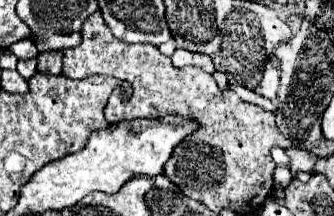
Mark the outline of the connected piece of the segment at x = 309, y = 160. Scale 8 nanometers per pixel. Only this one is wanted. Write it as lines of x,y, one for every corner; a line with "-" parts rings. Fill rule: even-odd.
290,147
290,149
286,149
286,155
290,157
290,171
293,177
299,171
314,173
314,165
316,165
316,159
318,159
314,153
302,151
302,149
296,149
296,147

